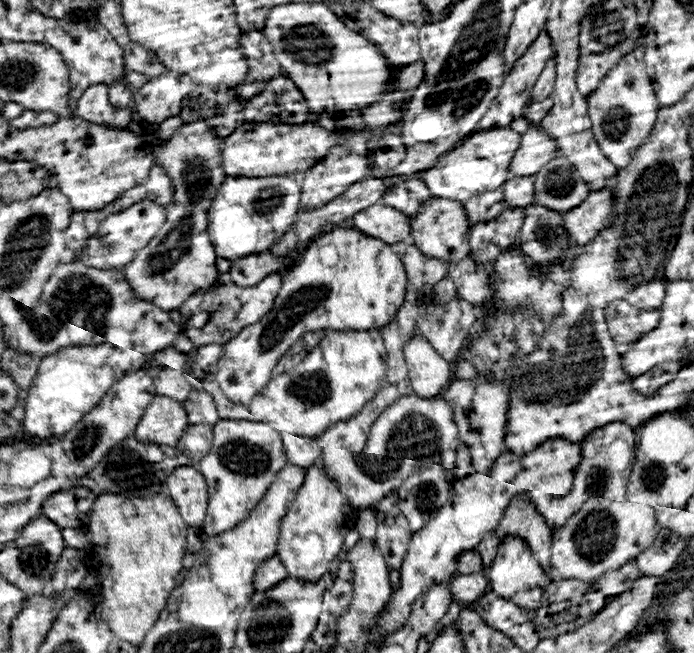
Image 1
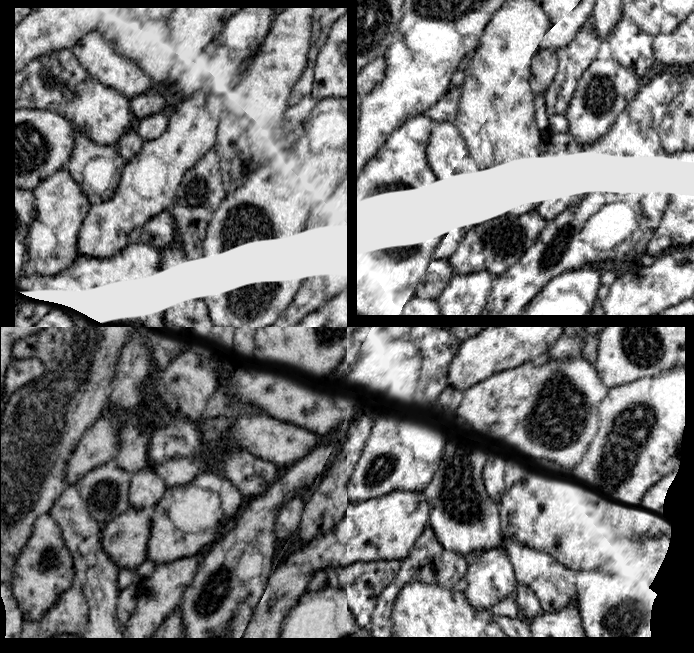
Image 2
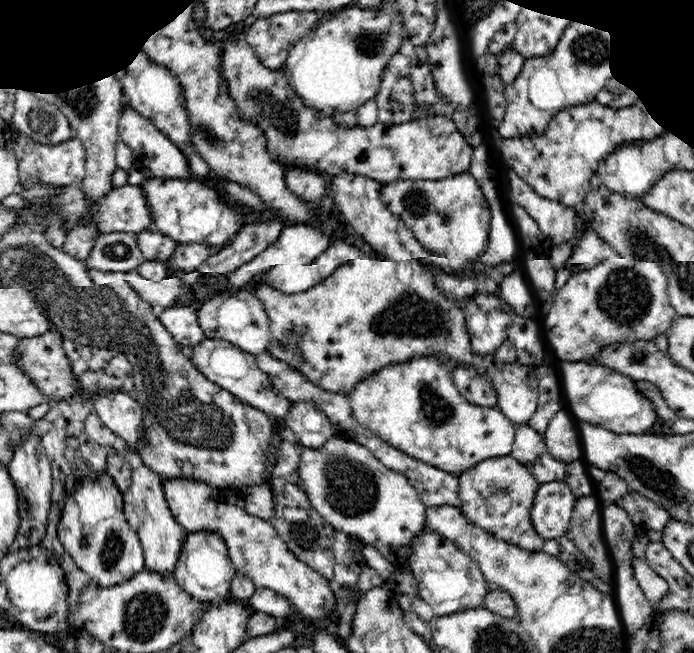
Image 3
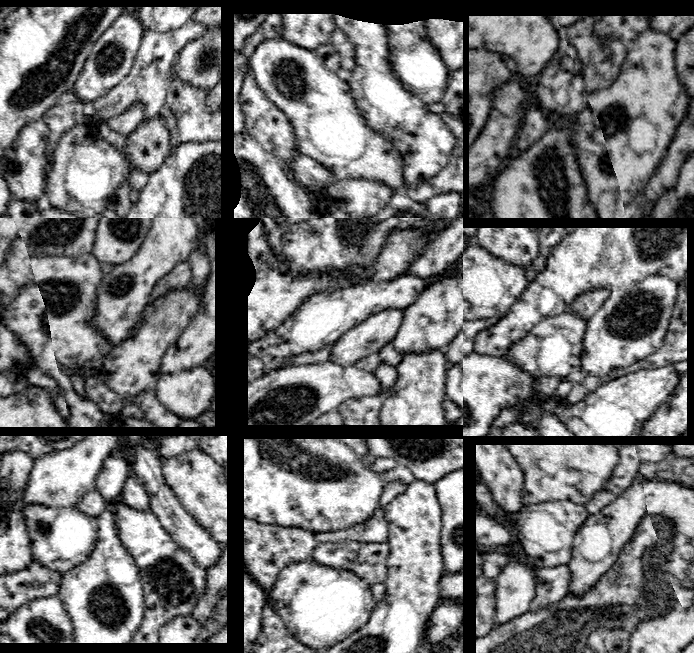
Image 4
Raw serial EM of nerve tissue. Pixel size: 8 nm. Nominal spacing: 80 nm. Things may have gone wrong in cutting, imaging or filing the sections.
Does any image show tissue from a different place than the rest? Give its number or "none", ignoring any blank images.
none

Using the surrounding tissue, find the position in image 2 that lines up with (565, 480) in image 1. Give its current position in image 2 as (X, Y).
(95, 216)

